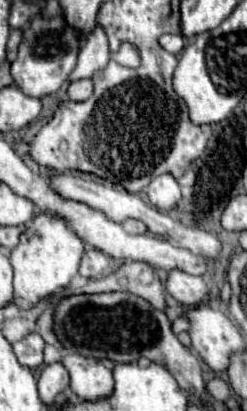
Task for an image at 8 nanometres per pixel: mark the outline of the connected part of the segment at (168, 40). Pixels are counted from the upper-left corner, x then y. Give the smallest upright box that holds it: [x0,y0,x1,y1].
[159,34,185,54]

